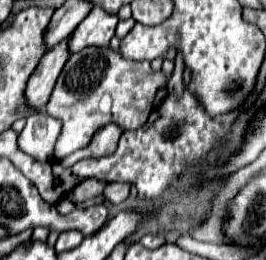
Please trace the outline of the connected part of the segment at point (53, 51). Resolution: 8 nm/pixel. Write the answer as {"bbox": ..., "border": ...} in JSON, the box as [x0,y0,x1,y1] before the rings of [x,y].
{"bbox":[25,37,69,109],"border":[[[69,37],[63,39],[61,45],[51,47],[43,55],[43,59],[39,61],[33,75],[29,77],[27,89],[25,89],[25,99],[27,99],[27,103],[31,107],[35,105],[39,109],[39,107],[43,107],[47,103],[47,99],[49,99],[51,91],[53,91],[53,85],[55,85],[55,81],[57,81],[57,77],[59,77],[59,73],[61,73],[61,69],[65,65],[67,57],[69,57],[67,41],[69,41]]]}

